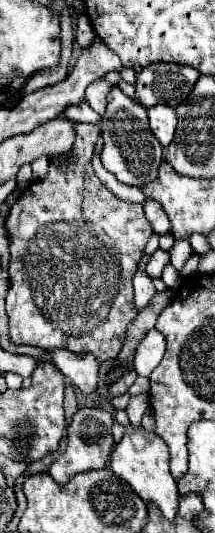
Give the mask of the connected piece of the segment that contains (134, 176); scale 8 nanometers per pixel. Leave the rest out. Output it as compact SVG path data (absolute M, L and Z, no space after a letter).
M114 87L108 97L108 109L102 115L100 129L104 137L104 149L100 155L102 165L122 183L136 187L142 187L142 183L150 183L150 179L154 179L154 175L158 173L158 163L162 163L162 145L150 133L146 109L124 95L118 87Z

